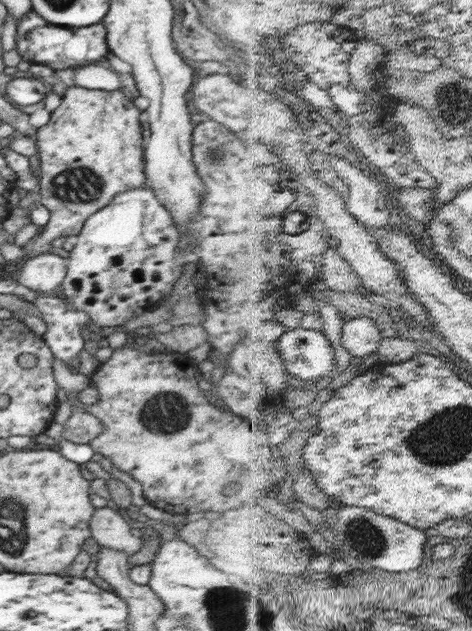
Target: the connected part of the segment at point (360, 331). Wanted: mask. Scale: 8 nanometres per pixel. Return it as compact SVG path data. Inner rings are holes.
M357 317L348 319L343 334L343 344L354 356L365 358L373 352L378 353L382 346L384 333L373 318Z

